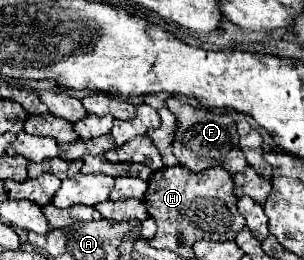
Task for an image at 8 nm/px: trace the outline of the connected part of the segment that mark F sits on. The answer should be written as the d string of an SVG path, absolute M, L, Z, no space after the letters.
M174 96L166 100L166 108L176 116L176 122L178 122L172 148L174 148L174 156L178 158L182 166L186 166L192 172L222 166L230 174L242 172L242 168L246 168L246 158L242 156L242 150L238 146L238 132L236 132L236 122L232 116L220 110L196 108L192 104L180 102Z

